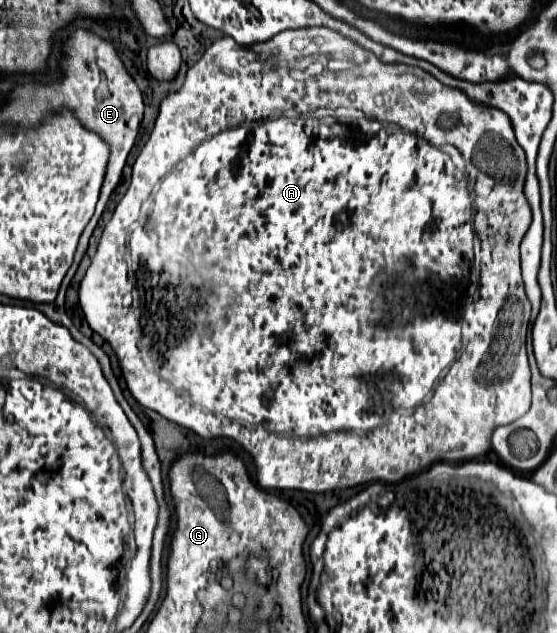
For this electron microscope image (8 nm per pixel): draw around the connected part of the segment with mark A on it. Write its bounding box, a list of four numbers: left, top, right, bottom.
[79,28,531,492]

